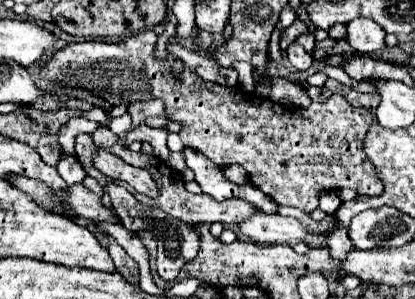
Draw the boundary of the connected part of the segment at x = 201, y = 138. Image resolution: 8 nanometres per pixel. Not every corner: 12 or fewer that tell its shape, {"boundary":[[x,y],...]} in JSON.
{"boundary":[[157,33],[69,43],[39,71],[111,105],[163,99],[181,139],[277,205],[377,197],[371,109],[285,109],[203,81]]}

